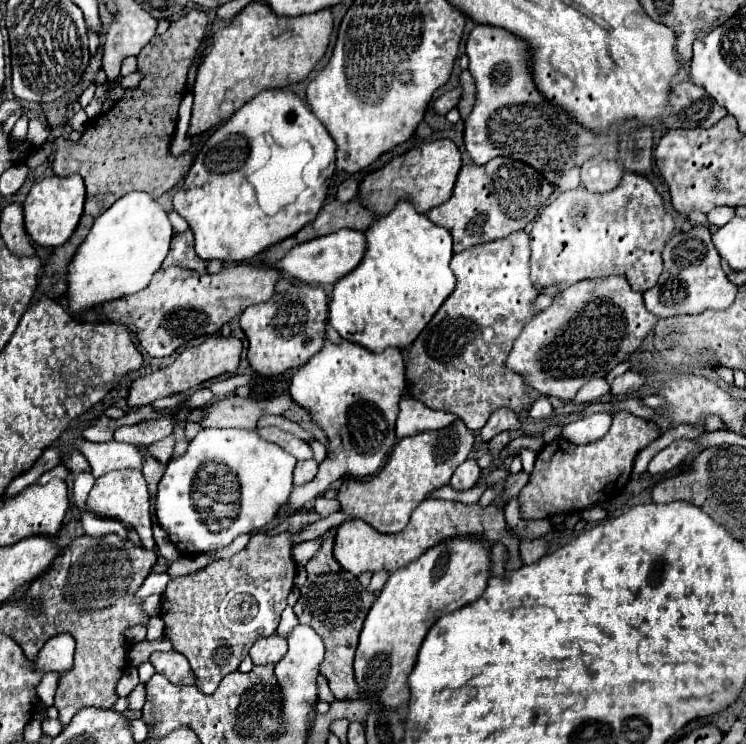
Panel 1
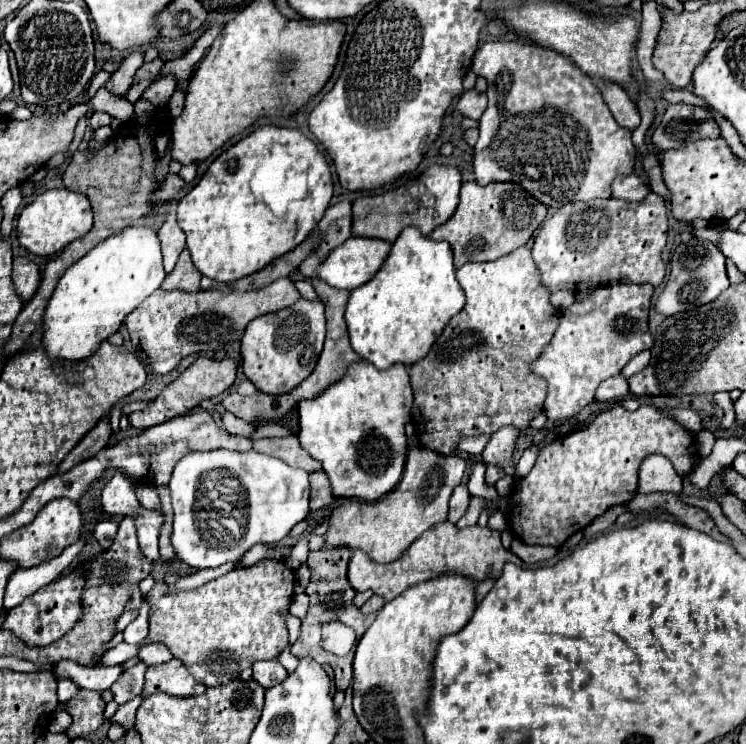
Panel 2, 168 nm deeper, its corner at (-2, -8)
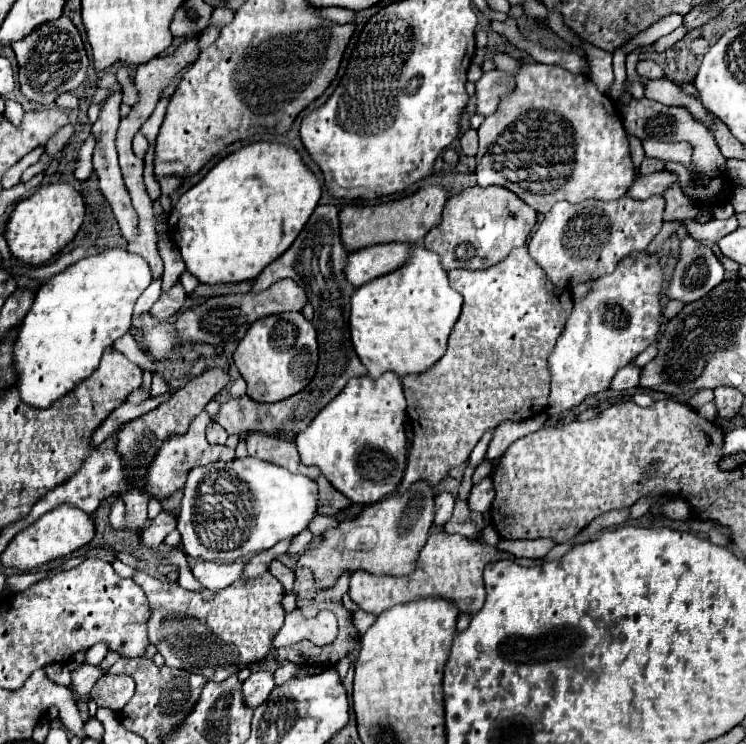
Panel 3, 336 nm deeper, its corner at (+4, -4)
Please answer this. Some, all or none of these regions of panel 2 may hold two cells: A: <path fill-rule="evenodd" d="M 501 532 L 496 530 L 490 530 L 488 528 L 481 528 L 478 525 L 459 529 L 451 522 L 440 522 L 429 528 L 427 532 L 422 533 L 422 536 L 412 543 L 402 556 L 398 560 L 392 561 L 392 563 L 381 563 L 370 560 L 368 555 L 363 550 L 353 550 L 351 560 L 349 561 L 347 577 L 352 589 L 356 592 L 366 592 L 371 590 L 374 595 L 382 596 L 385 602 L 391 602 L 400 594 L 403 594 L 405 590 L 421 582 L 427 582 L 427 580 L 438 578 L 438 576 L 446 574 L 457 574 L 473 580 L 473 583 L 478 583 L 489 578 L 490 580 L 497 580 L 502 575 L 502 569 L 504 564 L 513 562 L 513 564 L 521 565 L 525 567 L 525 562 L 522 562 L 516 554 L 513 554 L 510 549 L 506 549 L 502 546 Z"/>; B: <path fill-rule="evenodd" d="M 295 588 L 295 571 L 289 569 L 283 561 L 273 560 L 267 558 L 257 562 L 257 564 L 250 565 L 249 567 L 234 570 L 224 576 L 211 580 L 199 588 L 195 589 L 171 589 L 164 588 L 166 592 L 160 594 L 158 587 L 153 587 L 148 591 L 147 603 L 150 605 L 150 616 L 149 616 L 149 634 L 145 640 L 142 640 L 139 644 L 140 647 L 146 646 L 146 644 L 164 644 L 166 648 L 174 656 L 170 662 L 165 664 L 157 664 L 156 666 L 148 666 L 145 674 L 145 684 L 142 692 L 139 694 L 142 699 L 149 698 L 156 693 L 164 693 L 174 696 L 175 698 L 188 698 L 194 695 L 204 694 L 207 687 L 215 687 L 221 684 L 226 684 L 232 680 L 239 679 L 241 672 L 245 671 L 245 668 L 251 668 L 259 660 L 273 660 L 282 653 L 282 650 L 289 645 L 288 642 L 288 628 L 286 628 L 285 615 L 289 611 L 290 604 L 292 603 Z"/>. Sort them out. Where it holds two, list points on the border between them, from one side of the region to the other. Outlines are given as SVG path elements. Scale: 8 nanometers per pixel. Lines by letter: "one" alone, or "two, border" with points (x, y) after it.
A: one
B: two, border (173, 658), (177, 658), (199, 682), (207, 686)

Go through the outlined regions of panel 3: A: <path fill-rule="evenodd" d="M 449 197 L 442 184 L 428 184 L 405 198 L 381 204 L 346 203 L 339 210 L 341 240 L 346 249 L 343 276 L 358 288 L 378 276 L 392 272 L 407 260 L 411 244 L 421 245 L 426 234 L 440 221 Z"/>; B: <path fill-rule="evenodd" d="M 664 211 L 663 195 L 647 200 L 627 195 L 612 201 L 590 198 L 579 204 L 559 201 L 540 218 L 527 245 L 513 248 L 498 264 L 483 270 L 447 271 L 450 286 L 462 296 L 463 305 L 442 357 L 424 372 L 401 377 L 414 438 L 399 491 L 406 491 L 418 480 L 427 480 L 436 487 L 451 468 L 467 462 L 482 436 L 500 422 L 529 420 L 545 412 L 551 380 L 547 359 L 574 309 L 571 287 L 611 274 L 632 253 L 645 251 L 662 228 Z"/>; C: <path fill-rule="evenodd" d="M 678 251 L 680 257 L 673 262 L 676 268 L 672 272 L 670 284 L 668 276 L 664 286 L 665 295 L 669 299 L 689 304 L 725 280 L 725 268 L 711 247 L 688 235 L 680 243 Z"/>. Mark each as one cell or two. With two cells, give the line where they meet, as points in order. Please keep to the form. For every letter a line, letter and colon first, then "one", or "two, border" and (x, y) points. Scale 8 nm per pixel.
A: two, border (410, 244), (406, 241), (373, 243), (355, 248), (347, 253)
B: two, border (527, 245), (527, 252), (546, 277), (556, 287), (568, 287), (570, 289)
C: one

